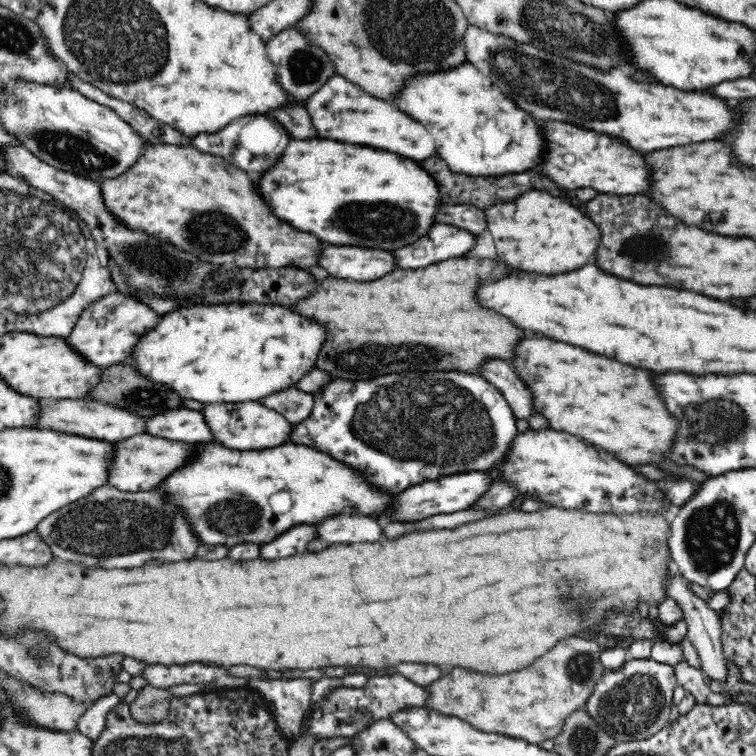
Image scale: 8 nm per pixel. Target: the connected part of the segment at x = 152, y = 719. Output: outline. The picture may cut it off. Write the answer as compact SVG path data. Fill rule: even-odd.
M146 684L130 702L130 714L140 724L158 724L168 718L172 698L174 694L170 690L158 690Z

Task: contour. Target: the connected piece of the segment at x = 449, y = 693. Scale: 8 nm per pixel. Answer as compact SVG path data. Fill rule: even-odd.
M562 638L530 666L508 674L478 674L464 668L452 668L440 680L424 686L428 692L426 710L442 716L454 716L468 722L484 734L500 734L540 744L562 732L564 720L586 706L598 678L606 668L600 662L600 646L580 638Z

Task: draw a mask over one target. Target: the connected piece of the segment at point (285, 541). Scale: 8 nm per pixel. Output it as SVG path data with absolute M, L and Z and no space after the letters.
M302 524L302 526L292 526L290 530L286 530L284 534L276 536L272 542L262 544L260 554L264 558L286 558L286 556L294 556L296 552L304 552L306 544L316 540L318 532L314 524Z

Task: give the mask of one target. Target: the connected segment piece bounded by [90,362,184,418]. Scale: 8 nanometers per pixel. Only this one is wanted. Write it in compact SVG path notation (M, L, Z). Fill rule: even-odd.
M132 362L114 364L114 366L106 368L106 370L104 370L104 378L102 378L100 384L92 390L90 398L96 400L96 402L106 402L106 404L110 404L110 406L116 406L116 408L134 412L134 414L138 414L138 416L146 416L146 418L154 418L154 416L158 416L158 414L184 408L182 396L180 396L178 392L174 392L172 388L168 388L168 386L164 386L164 384L158 384L158 382L146 378L144 374L140 374L140 370L138 370Z

